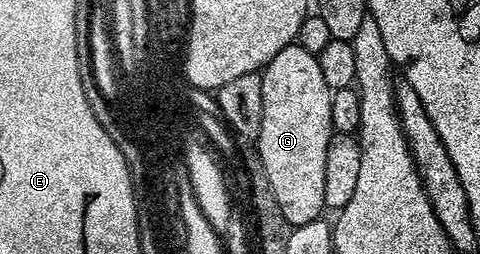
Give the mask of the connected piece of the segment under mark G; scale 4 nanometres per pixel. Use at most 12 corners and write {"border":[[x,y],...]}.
{"border":[[297,44],[263,67],[258,165],[292,226],[325,207],[332,90]]}

